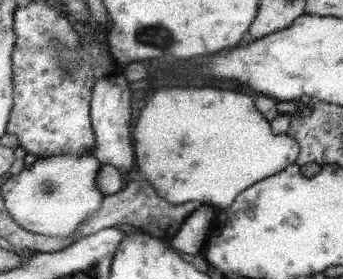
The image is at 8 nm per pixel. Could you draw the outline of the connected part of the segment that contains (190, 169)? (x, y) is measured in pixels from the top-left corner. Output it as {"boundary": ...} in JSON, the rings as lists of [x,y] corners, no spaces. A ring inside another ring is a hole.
{"boundary":[[[163,88],[163,90],[155,92],[142,110],[139,120],[137,120],[137,125],[133,128],[133,140],[136,140],[136,158],[140,176],[153,185],[153,188],[156,189],[163,200],[167,200],[171,204],[203,202],[205,205],[215,206],[217,210],[229,208],[235,202],[237,196],[241,192],[247,191],[249,186],[252,187],[255,183],[259,183],[260,180],[284,171],[285,168],[296,164],[300,157],[300,144],[292,136],[273,133],[270,121],[259,112],[254,98],[245,96],[245,92],[231,92],[231,90],[217,90],[217,88]]]}

